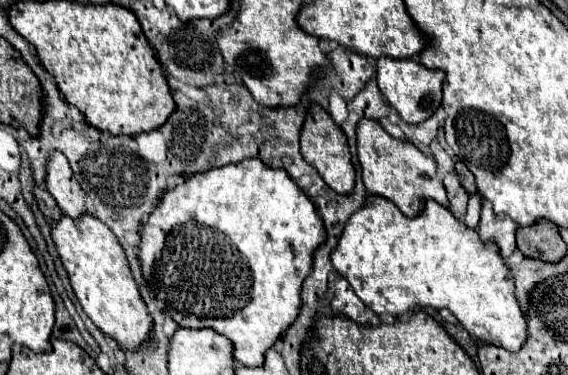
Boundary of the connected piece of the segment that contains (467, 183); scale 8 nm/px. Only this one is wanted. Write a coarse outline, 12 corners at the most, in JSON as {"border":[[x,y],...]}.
{"border":[[456,163],[456,175],[462,181],[462,187],[474,195],[476,183],[472,173]]}

